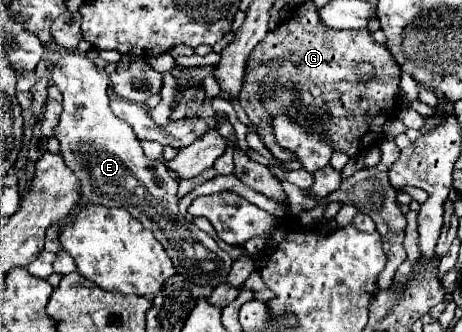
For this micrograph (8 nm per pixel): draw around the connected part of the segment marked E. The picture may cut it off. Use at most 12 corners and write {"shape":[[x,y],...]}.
{"shape":[[66,53],[54,127],[88,203],[122,207],[176,273],[226,283],[234,259],[174,215],[178,183],[108,107],[108,75]]}

